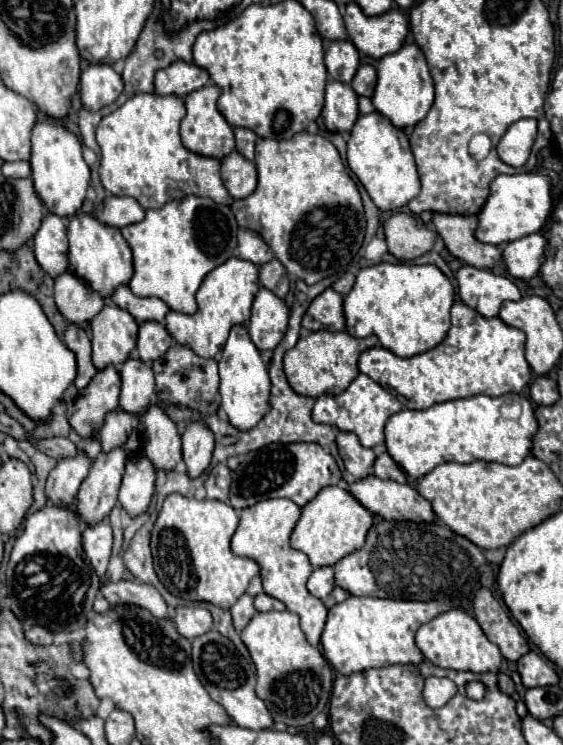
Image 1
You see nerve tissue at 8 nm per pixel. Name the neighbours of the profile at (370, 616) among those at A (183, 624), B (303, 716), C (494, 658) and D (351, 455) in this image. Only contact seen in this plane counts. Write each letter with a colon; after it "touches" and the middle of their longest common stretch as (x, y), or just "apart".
A: apart
B: touches (326, 659)
C: touches (429, 621)
D: apart

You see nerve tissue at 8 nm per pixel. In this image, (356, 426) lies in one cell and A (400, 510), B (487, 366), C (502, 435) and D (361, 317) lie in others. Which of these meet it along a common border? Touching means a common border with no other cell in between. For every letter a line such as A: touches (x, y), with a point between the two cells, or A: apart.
A: apart
B: touches (384, 388)
C: touches (387, 421)
D: apart

